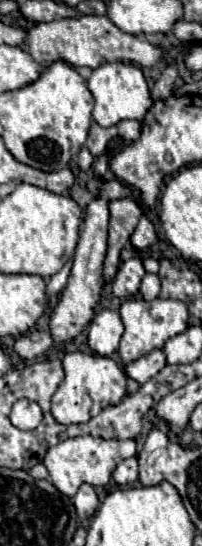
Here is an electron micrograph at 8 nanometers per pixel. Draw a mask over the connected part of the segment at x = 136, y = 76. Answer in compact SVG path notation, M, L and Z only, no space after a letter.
M114 62L114 64L102 64L98 66L90 80L88 80L88 90L94 96L94 110L92 110L92 118L108 128L118 124L120 120L126 118L134 118L134 120L142 120L144 114L148 112L148 108L152 106L152 98L144 80L144 74L140 70L140 66L136 64L122 64L122 62Z

